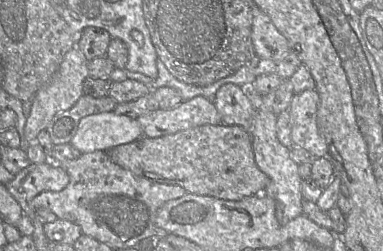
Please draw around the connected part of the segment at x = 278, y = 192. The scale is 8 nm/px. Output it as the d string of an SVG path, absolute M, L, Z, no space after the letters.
M256 110L250 134L254 159L259 169L269 178L264 192L274 199L276 218L281 225L285 225L303 214L302 179L298 173L298 165L291 158L290 148L279 142L276 130L277 115L270 111Z

